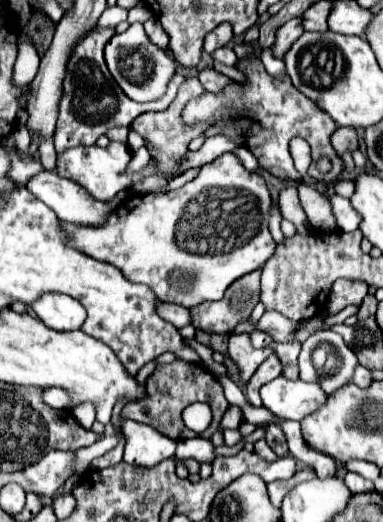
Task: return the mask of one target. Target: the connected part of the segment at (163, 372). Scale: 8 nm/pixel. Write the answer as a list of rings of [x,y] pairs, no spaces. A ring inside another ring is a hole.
[[[174,360],[172,364],[164,364],[164,366],[158,366],[148,382],[146,382],[146,396],[134,404],[128,404],[124,410],[122,410],[122,416],[124,418],[130,418],[130,420],[136,420],[136,422],[144,422],[152,428],[156,428],[158,432],[162,432],[164,436],[172,438],[172,440],[186,440],[186,438],[192,438],[192,436],[200,436],[200,438],[210,438],[218,426],[220,426],[220,420],[228,408],[228,400],[224,398],[224,390],[220,386],[220,382],[210,374],[206,372],[200,364],[194,364],[194,362],[184,362],[184,360]],[[192,402],[206,402],[210,404],[212,408],[212,422],[210,426],[202,432],[202,434],[196,434],[192,430],[188,430],[182,422],[182,410],[192,404]]]

